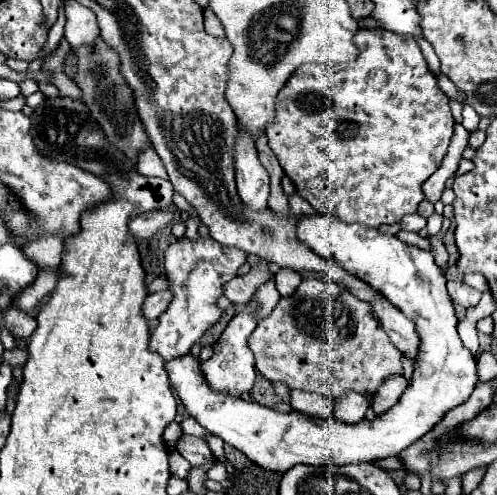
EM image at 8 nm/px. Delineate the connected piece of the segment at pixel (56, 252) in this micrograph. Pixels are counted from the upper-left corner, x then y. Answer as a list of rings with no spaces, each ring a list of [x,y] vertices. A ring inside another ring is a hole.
[[[52,236],[52,238],[42,238],[42,240],[34,242],[34,244],[28,244],[22,250],[40,268],[52,268],[52,266],[58,266],[62,262],[62,246],[64,244],[60,242],[60,238]]]

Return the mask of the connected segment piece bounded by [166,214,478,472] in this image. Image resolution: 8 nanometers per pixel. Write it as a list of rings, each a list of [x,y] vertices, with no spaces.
[[[316,214],[298,220],[298,238],[320,256],[332,258],[332,262],[344,266],[344,270],[380,290],[388,302],[400,308],[400,312],[416,324],[420,354],[414,358],[412,382],[398,404],[374,420],[364,418],[356,424],[310,418],[296,410],[276,412],[272,408],[262,408],[258,402],[212,390],[200,370],[200,358],[192,354],[166,362],[170,384],[178,392],[186,412],[196,418],[200,426],[238,448],[266,470],[286,472],[296,464],[346,466],[400,456],[402,450],[430,432],[448,410],[464,404],[478,382],[476,360],[462,344],[456,330],[458,320],[452,298],[446,290],[442,268],[436,266],[428,250],[400,242],[396,236],[382,234],[376,228],[346,224],[330,214]]]

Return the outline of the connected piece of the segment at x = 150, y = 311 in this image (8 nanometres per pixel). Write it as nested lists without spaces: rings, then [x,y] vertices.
[[[168,290],[164,292],[156,292],[156,294],[150,294],[146,300],[144,300],[144,306],[142,306],[142,314],[148,322],[156,320],[166,308],[168,308],[168,302],[170,302],[172,294]]]

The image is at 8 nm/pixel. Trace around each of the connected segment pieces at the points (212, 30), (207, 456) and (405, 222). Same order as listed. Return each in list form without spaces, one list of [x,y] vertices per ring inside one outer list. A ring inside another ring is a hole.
[[[206,10],[204,12],[204,28],[212,36],[224,36],[224,28],[222,28],[220,20],[216,18],[216,14],[212,10]]]
[[[182,436],[178,440],[176,450],[192,464],[192,466],[204,466],[204,464],[218,464],[216,456],[204,442],[204,438],[194,438],[194,436]]]
[[[408,214],[402,218],[400,222],[402,230],[410,230],[410,232],[420,232],[426,226],[426,220],[420,214]]]

